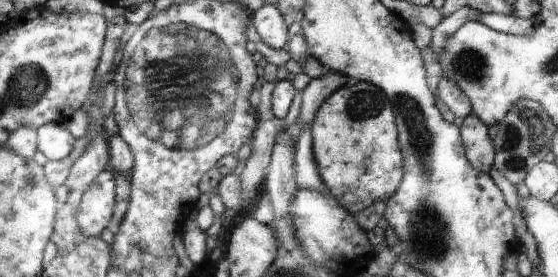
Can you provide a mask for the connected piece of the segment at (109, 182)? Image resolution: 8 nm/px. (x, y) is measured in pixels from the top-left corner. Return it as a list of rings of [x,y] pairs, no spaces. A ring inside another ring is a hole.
[[[108,167],[95,177],[82,196],[77,213],[81,233],[87,237],[99,237],[103,230],[112,227],[115,207],[117,175]]]

